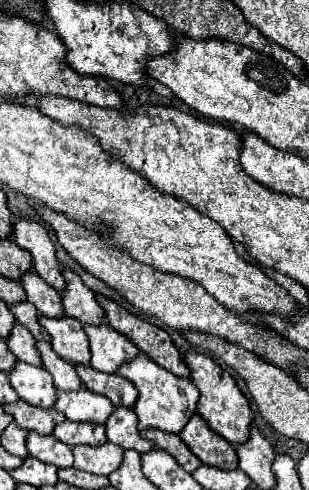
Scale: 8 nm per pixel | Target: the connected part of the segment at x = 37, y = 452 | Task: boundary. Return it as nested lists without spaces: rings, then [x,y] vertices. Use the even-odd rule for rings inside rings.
[[[29,433],[27,437],[27,449],[29,455],[37,457],[39,461],[45,461],[55,467],[73,467],[73,455],[71,447],[57,441],[53,435],[39,435],[39,433]]]

